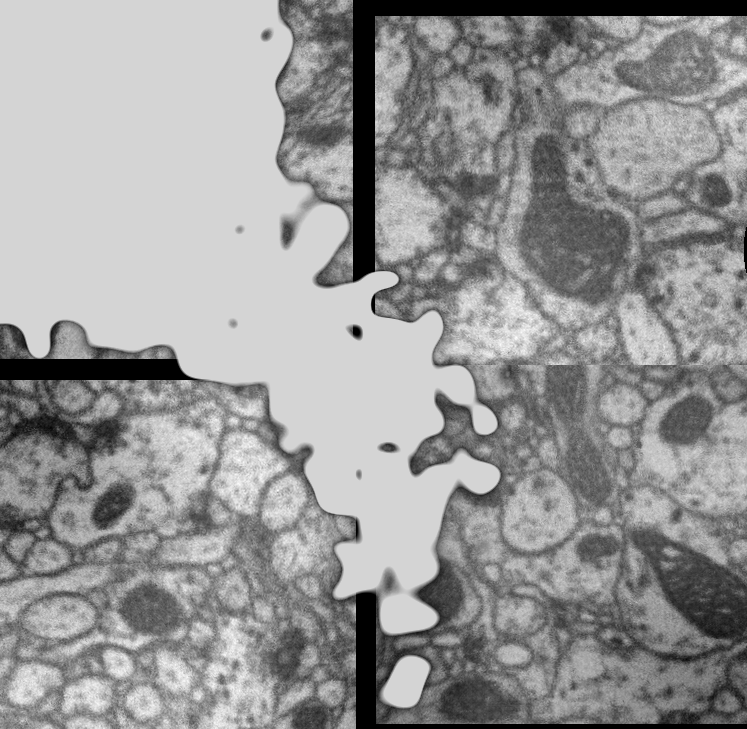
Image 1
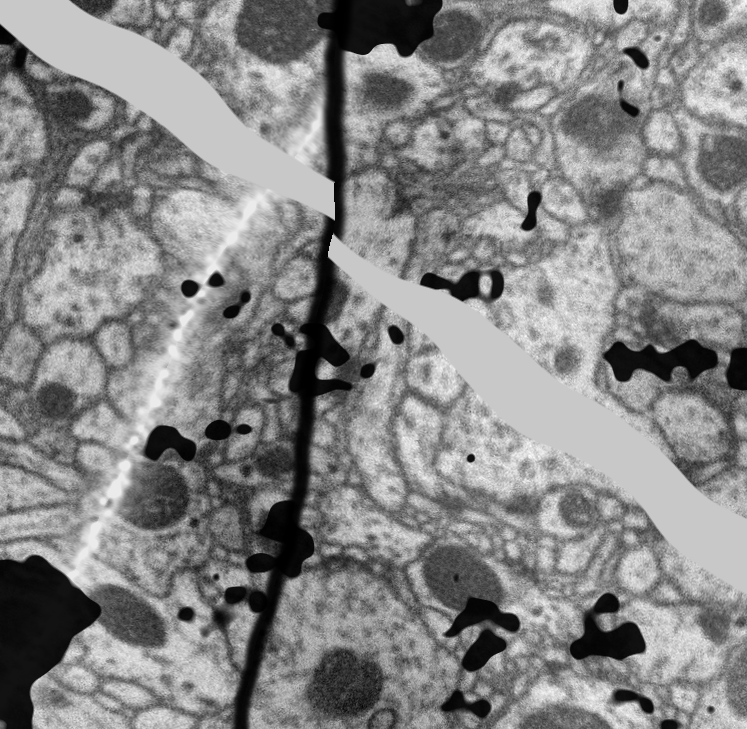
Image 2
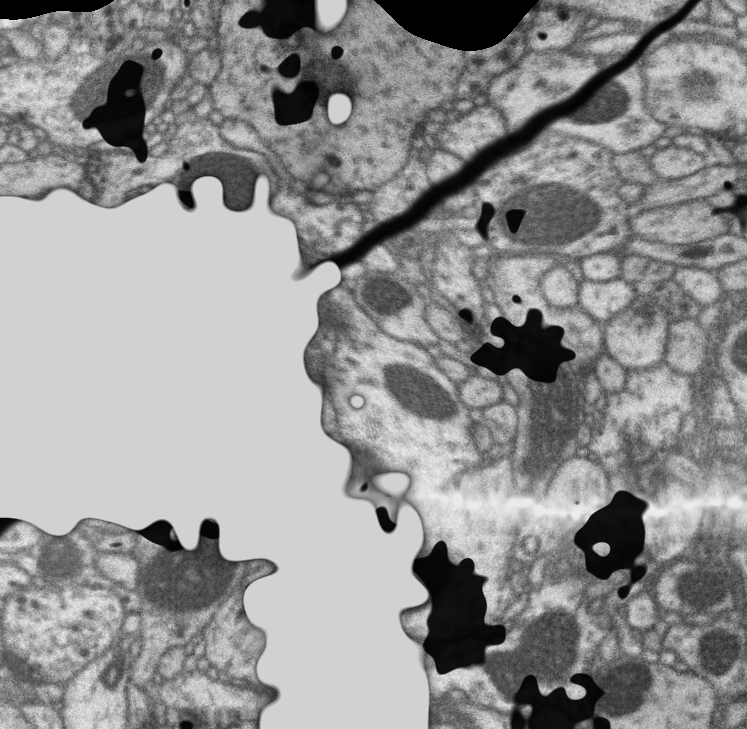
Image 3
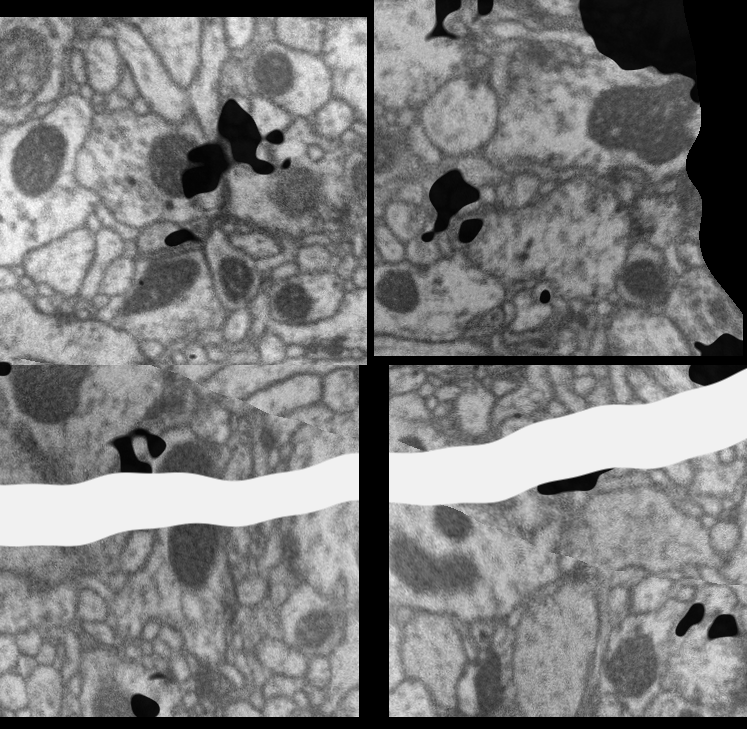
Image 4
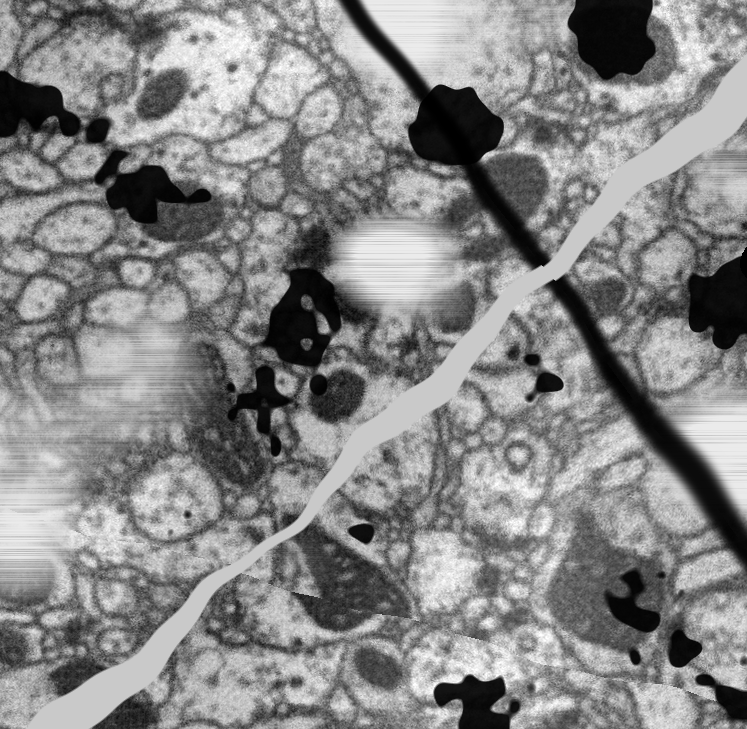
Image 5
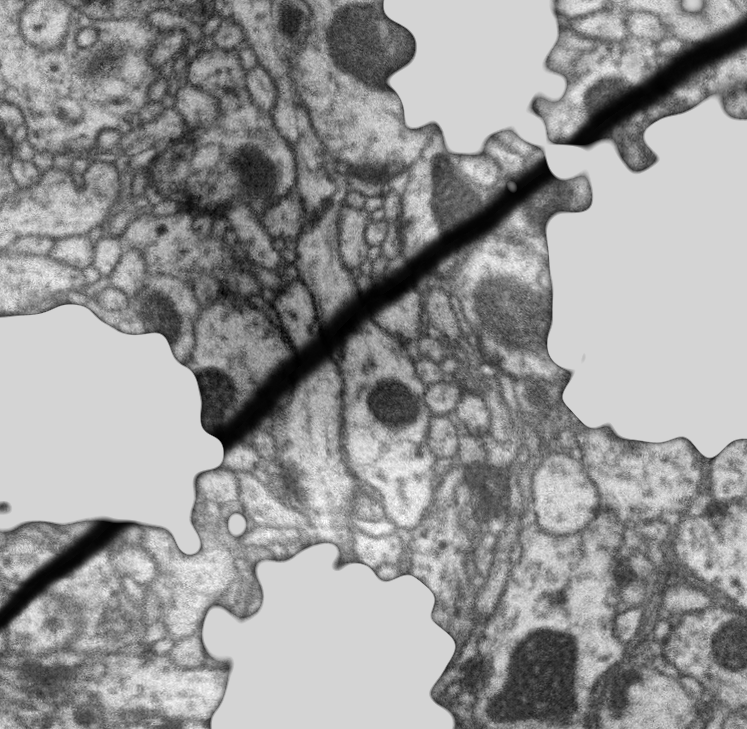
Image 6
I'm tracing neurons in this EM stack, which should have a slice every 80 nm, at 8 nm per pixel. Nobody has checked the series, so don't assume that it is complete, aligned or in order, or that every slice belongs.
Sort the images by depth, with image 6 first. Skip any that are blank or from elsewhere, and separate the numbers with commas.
6, 4, 2, 3, 5, 1

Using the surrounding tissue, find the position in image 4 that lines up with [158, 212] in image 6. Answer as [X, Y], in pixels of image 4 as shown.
[236, 641]

